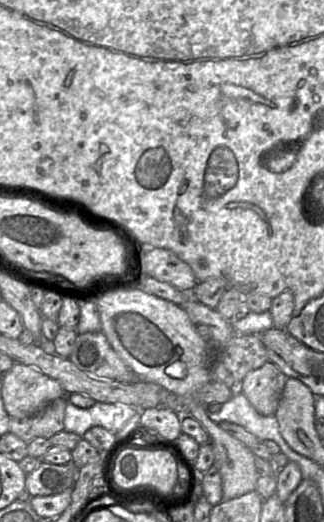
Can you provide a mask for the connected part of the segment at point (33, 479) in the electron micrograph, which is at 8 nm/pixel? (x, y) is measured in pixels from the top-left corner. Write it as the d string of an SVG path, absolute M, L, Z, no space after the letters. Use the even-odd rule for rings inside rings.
M42 461L40 466L27 474L25 490L33 496L49 496L73 489L79 476L79 467L72 462L51 464Z

